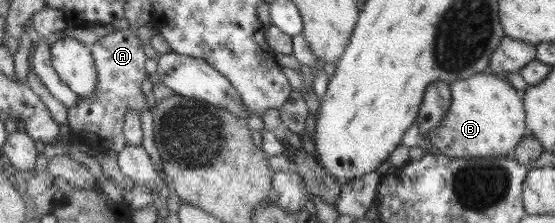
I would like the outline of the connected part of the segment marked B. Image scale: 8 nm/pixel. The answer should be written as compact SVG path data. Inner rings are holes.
M491 72L477 73L465 80L458 80L450 86L452 106L444 118L430 134L430 143L422 144L425 153L439 153L446 157L476 158L476 157L510 157L522 138L528 133L525 125L525 109L523 99L506 76L494 75Z

